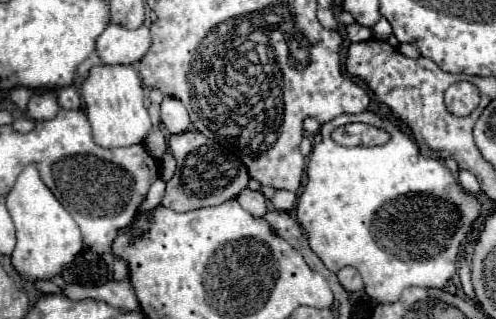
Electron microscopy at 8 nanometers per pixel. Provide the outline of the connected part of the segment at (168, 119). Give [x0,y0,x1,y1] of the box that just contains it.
[161,97,191,133]

